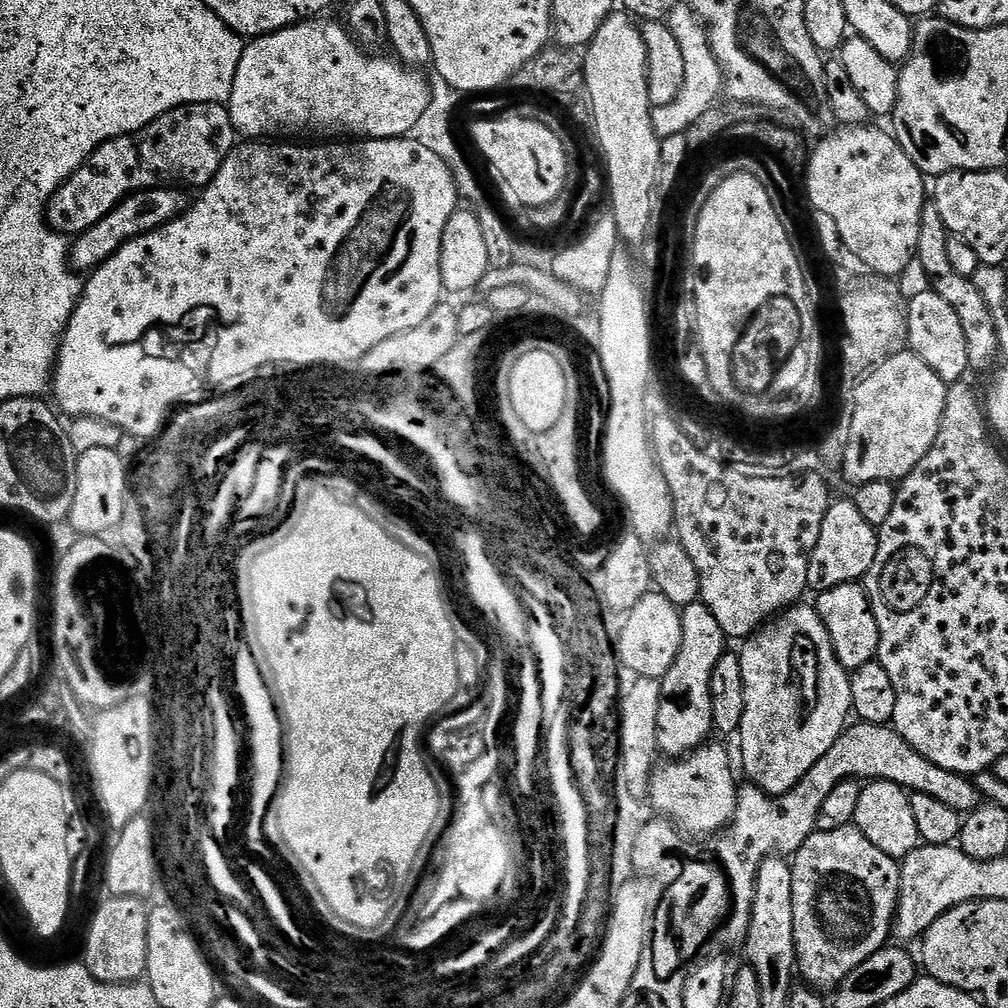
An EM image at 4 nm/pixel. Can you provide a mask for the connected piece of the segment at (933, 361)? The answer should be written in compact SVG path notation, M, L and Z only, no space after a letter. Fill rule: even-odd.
M928 291L919 294L907 301L908 306L908 348L918 354L918 358L922 358L922 362L926 362L926 366L930 366L930 370L934 370L934 374L938 374L938 378L942 378L944 383L951 386L965 379L964 375L969 375L970 369L970 350L966 338L966 330L962 328L962 318L956 313L956 308L950 306L950 302L946 302L946 298L942 298L936 292Z

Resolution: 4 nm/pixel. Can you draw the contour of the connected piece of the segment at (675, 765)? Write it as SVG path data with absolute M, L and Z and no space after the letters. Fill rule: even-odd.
M709 742L679 758L668 758L652 770L648 796L661 817L667 817L685 833L705 838L719 833L732 822L736 812L738 783L732 773L732 760L720 744Z

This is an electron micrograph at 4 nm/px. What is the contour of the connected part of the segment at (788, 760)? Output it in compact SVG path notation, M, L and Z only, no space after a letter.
M793 606L779 613L738 652L742 662L742 678L746 681L746 714L742 714L738 733L740 760L744 763L747 779L769 796L786 794L803 778L806 770L810 770L810 766L814 766L814 762L818 762L818 758L834 746L849 723L848 716L852 712L849 669L837 662L830 634L815 607L800 607Z

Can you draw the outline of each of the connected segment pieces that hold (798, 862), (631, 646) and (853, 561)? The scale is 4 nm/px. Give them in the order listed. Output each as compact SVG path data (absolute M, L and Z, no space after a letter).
M855 826L813 832L791 857L790 863L794 878L794 946L799 975L804 975L803 983L813 989L835 989L850 970L862 966L870 954L889 943L894 932L896 903L900 901L900 864L890 854L882 854L882 850Z
M650 591L644 595L642 602L634 606L623 617L624 625L620 628L620 637L614 640L616 655L623 667L633 673L633 677L645 676L651 680L663 680L674 666L674 658L678 658L678 650L682 646L681 609L677 608L670 598L658 591Z
M844 498L829 503L826 518L822 518L822 534L818 534L818 546L814 546L814 554L810 554L810 570L808 586L813 593L819 594L834 586L855 584L863 581L868 575L870 566L874 566L874 558L878 558L878 530L862 518L858 506L854 506L851 498Z

